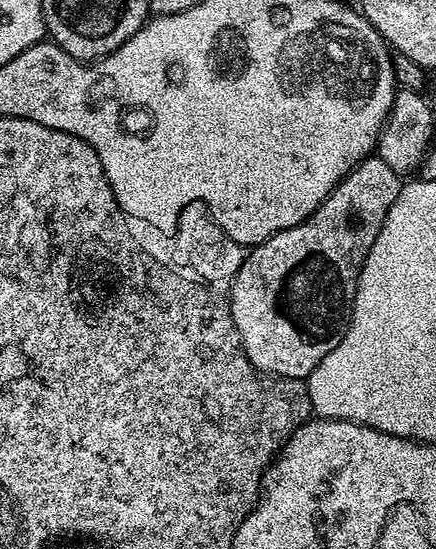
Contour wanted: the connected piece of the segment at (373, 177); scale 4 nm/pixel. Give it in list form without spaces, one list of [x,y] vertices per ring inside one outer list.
[[[378,156],[363,158],[302,224],[270,236],[263,244],[253,246],[245,253],[244,263],[234,276],[232,293],[226,301],[232,309],[246,356],[256,370],[278,378],[304,380],[315,375],[318,364],[338,348],[348,327],[362,264],[370,248],[374,248],[378,232],[382,232],[390,204],[398,200],[401,185],[401,175],[396,174],[386,160]]]

